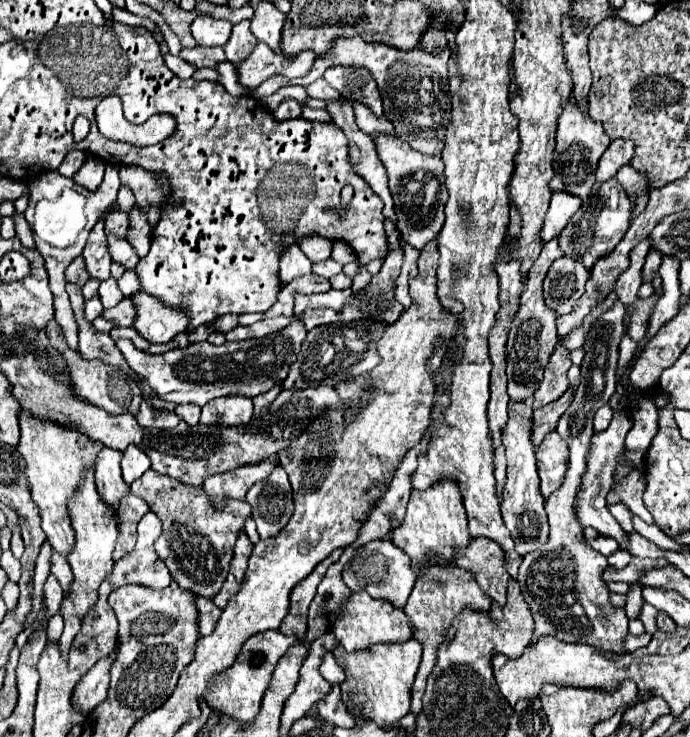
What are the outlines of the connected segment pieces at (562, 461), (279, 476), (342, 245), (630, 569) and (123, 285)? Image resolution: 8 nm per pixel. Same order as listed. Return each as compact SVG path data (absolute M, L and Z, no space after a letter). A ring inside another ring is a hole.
M550 432L536 450L536 460L542 480L542 496L546 498L558 488L558 484L562 484L562 476L568 468L568 444L558 436L558 432Z
M278 466L268 480L256 482L248 490L246 500L252 506L252 518L256 520L260 540L276 536L288 524L294 510L288 474Z
M338 240L338 242L332 244L332 256L330 258L336 260L336 262L340 262L340 264L348 264L348 262L356 260L356 254L354 254L354 250L346 242Z
M633 556L631 562L623 569L613 569L607 567L602 575L606 582L626 582L633 583L640 581L642 574L654 568L661 568L668 564L666 559L650 559Z
M135 269L125 271L122 277L117 280L117 284L124 296L131 296L140 290Z

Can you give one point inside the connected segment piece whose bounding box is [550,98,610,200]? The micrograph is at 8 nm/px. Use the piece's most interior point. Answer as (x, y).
(580, 142)

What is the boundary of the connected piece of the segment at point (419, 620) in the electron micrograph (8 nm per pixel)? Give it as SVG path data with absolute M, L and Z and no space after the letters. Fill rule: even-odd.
M446 568L446 570L434 572L434 576L424 576L422 580L416 580L414 590L412 590L412 594L410 594L410 598L408 598L406 606L404 606L404 610L410 616L410 620L414 624L414 630L416 630L414 638L424 646L424 654L422 654L422 662L420 662L420 668L418 668L418 676L414 680L414 686L412 686L412 706L410 706L410 712L414 716L418 716L418 712L422 710L422 696L426 692L428 676L430 676L432 668L436 666L438 646L446 638L446 632L448 632L452 620L464 608L472 608L472 610L482 612L482 614L486 614L490 610L490 598L476 584L476 580L474 580L474 576L470 576L470 572L466 572L462 568Z

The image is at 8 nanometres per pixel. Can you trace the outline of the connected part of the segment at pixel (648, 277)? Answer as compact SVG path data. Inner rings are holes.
M650 250L647 254L645 264L642 269L642 283L651 283L655 273L658 272L661 264L661 253L657 250Z

